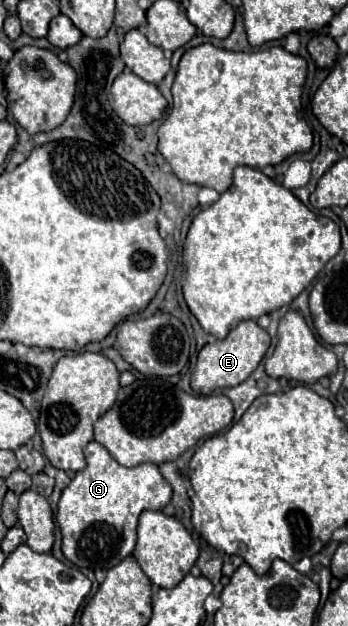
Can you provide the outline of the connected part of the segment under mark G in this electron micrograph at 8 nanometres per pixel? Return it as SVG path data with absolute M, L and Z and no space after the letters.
M90 442L84 448L88 466L62 490L56 520L62 530L62 552L80 568L110 570L132 554L136 546L136 522L144 510L162 510L172 496L170 484L152 462L134 468L120 466L108 450Z

